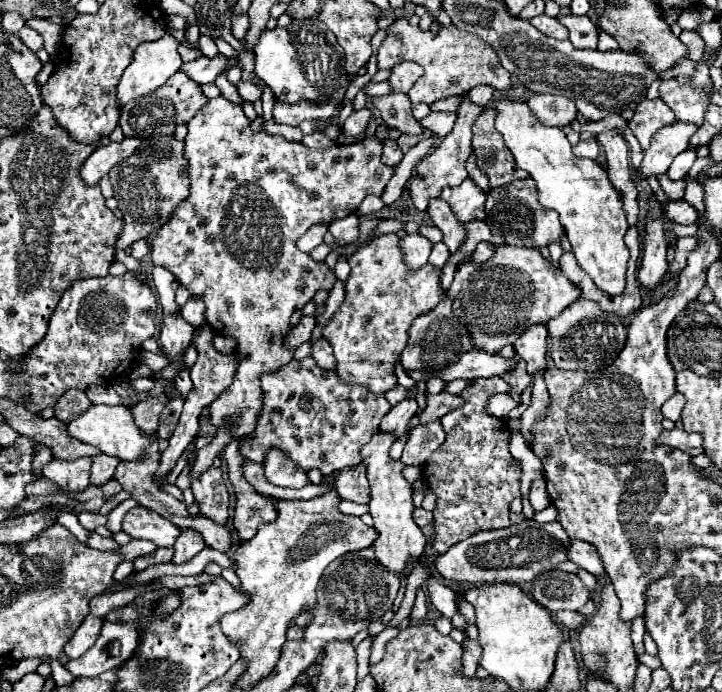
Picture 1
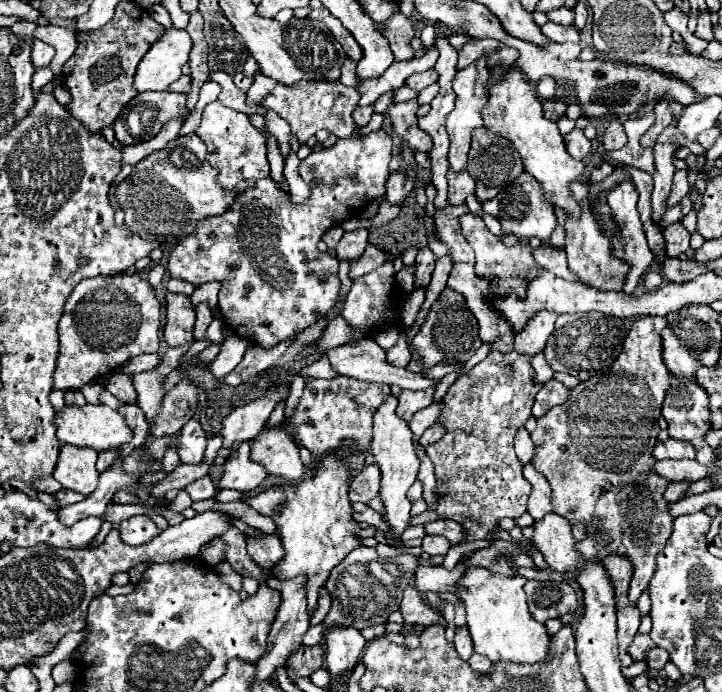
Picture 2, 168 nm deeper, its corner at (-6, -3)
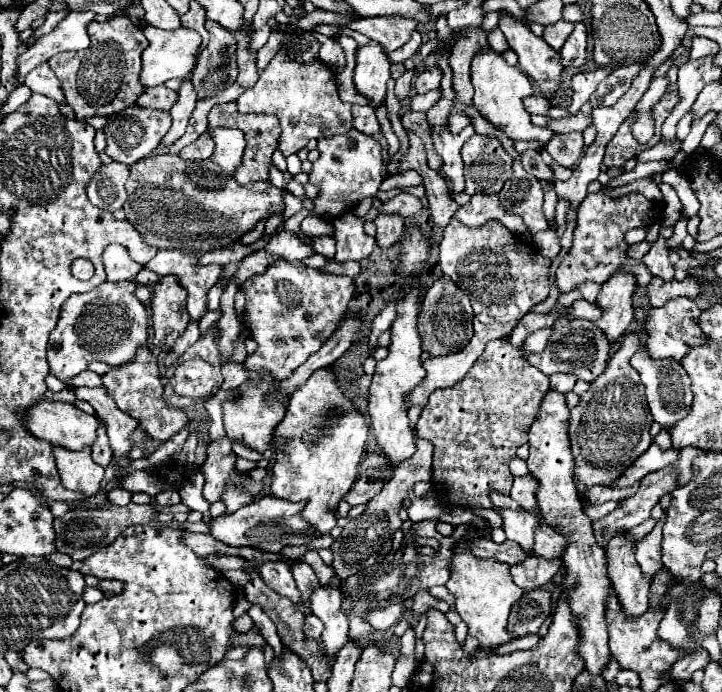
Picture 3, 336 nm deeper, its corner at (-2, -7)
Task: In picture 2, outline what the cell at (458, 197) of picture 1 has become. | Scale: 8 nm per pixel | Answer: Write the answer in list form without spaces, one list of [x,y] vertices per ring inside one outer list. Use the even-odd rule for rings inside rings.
[[[453,171],[447,173],[449,177],[449,203],[451,205],[461,205],[467,201],[469,195],[475,195],[475,181],[469,177],[467,171],[455,175]]]

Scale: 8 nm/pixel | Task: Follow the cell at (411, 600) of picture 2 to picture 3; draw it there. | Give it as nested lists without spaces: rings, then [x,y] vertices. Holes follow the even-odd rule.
[[[413,627],[407,629],[407,633],[401,637],[401,651],[399,651],[401,657],[413,657],[415,655],[415,633],[413,633]]]

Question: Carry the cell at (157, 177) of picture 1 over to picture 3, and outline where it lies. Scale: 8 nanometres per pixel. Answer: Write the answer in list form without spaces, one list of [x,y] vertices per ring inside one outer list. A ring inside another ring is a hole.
[[[153,155],[151,159],[143,159],[143,163],[135,163],[127,179],[127,193],[129,199],[123,205],[127,221],[143,235],[143,239],[149,239],[149,243],[157,249],[221,249],[239,241],[245,233],[253,231],[257,221],[281,215],[285,211],[283,191],[273,187],[271,183],[249,183],[247,187],[239,187],[235,179],[231,179],[231,175],[225,173],[217,163],[213,167],[209,159],[183,161],[177,155]]]

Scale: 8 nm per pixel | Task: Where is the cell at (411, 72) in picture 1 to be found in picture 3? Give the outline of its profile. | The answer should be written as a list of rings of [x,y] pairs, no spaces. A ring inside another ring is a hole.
[[[429,67],[429,69],[425,69],[425,71],[417,77],[417,81],[415,81],[417,93],[427,93],[427,91],[439,89],[441,77],[443,77],[443,73],[441,73],[439,67]]]

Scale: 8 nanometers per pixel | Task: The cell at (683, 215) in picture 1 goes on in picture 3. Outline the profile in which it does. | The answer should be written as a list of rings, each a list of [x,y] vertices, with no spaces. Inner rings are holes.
[[[659,237],[657,243],[651,247],[651,251],[641,259],[641,263],[649,269],[649,273],[653,277],[661,277],[663,281],[671,281],[673,279],[673,265],[669,263],[669,249],[665,245],[665,239]]]

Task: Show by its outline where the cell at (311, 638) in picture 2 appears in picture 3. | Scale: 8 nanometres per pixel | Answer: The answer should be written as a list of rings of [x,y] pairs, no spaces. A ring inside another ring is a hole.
[[[307,615],[305,619],[305,635],[309,639],[319,639],[323,633],[323,623],[315,615]]]

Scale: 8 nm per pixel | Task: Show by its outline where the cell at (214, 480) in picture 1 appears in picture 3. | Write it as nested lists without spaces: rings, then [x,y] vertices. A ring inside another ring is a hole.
[[[141,345],[135,353],[135,359],[131,363],[113,367],[109,373],[103,375],[103,387],[109,391],[109,395],[115,399],[117,407],[125,411],[127,415],[141,421],[143,429],[157,441],[167,441],[175,433],[181,431],[181,427],[187,425],[187,415],[183,409],[171,407],[163,401],[163,375],[159,371],[159,361],[153,355],[153,351],[147,345]]]

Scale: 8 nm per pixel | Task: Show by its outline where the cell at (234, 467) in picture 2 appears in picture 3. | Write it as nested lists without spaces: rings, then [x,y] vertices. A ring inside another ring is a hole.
[[[196,471],[184,479],[182,488],[178,491],[181,497],[181,502],[187,505],[191,511],[199,511],[199,513],[202,513],[203,521],[208,524],[211,519],[211,517],[209,517],[209,508],[211,504],[203,499],[203,474],[200,471]]]

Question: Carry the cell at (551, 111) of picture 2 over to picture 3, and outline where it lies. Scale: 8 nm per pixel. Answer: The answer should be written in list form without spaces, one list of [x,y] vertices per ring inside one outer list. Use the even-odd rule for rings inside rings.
[[[529,95],[529,97],[525,97],[523,99],[523,105],[525,105],[525,109],[533,115],[533,113],[539,113],[539,115],[545,115],[549,109],[551,109],[551,103],[545,99],[545,97],[541,97],[541,95]]]

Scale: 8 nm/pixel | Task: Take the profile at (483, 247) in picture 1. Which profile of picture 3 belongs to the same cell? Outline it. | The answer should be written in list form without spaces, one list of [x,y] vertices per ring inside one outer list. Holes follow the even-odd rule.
[[[457,219],[443,231],[443,239],[439,243],[439,265],[443,275],[447,275],[453,283],[463,289],[473,305],[473,329],[475,335],[469,345],[457,353],[431,357],[423,363],[427,375],[415,391],[409,395],[409,405],[425,405],[429,395],[437,389],[453,387],[459,383],[467,371],[473,367],[475,359],[483,353],[483,347],[491,339],[505,339],[517,325],[517,321],[537,303],[545,301],[551,291],[549,283],[549,267],[551,259],[545,259],[531,243],[519,239],[501,223],[491,221],[481,227],[467,227]]]

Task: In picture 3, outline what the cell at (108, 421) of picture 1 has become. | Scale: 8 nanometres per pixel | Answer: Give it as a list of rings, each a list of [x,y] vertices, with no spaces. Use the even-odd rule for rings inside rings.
[[[41,399],[41,403],[35,403],[35,407],[31,405],[25,413],[23,413],[23,425],[27,427],[27,431],[31,435],[35,435],[37,439],[45,439],[51,445],[61,445],[61,447],[69,447],[69,449],[83,449],[85,445],[93,445],[95,441],[95,431],[99,427],[99,421],[95,415],[87,415],[83,411],[79,411],[75,405],[67,405],[67,403],[53,403],[53,401],[45,401]]]

